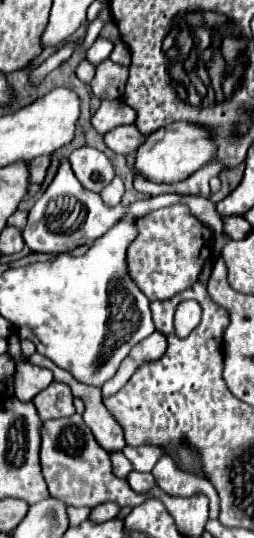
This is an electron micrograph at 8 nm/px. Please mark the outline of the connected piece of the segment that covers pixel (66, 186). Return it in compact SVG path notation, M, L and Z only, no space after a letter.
M61 157L57 173L53 177L53 181L49 183L49 187L45 189L45 193L41 195L41 199L31 207L29 211L29 221L23 229L23 239L27 243L29 249L37 251L37 253L61 253L61 251L73 251L79 245L85 243L93 243L95 239L99 239L103 233L107 233L107 229L111 229L113 225L117 225L125 215L147 215L159 207L167 207L173 203L185 203L189 205L189 209L211 229L223 227L221 223L221 213L217 211L217 205L209 199L203 197L193 197L193 195L157 195L157 197L147 197L141 199L133 205L117 205L117 207L107 207L103 205L101 197L97 193L91 193L87 189L83 189L79 185L79 181L75 179L71 165L65 157Z

